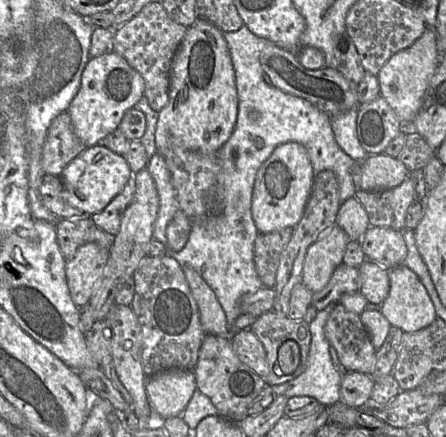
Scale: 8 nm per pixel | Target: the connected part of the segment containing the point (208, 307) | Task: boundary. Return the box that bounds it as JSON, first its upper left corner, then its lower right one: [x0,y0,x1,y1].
[181,266,232,338]

